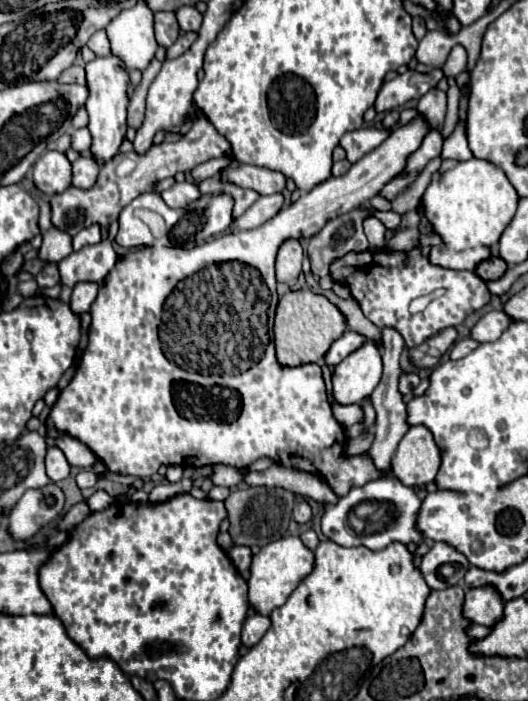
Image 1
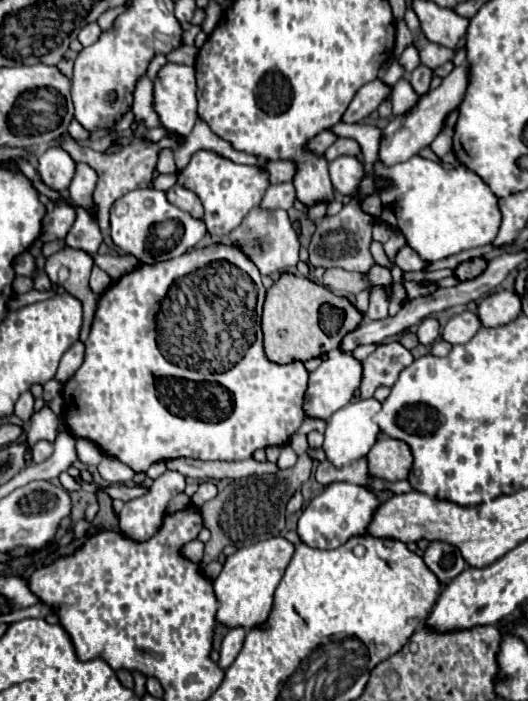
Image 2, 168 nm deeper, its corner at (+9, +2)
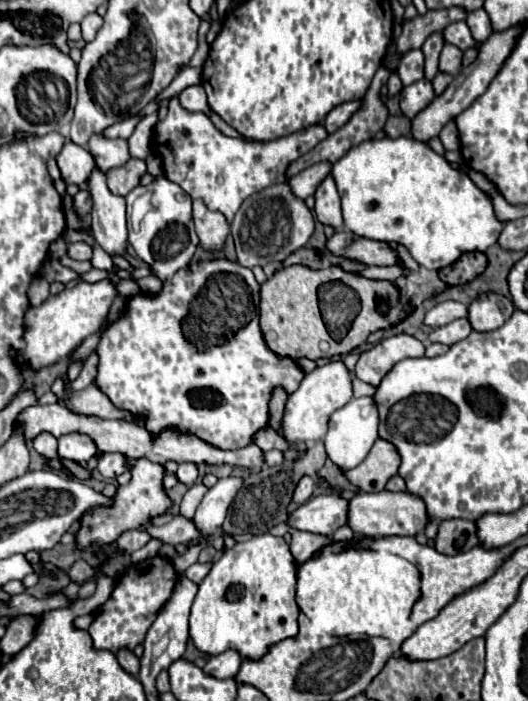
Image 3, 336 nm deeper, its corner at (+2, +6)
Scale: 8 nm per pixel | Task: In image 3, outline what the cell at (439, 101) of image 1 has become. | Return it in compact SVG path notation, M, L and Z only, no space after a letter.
M441 33L429 35L427 41L421 45L421 51L425 55L425 79L429 79L429 81L439 73L437 65L439 65L439 53L441 53L443 45L445 45L445 41L443 41Z

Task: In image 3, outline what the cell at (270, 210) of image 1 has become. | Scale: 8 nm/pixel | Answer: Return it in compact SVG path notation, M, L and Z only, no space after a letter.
M321 161L315 163L307 169L303 169L299 175L295 175L293 179L289 179L293 193L299 199L307 199L309 195L315 193L315 189L321 185L321 181L331 173L331 163L329 161Z

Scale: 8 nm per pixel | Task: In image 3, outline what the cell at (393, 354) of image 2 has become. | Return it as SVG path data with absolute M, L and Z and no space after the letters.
M395 335L379 341L369 351L361 353L355 365L355 375L369 385L379 385L379 379L383 379L383 375L391 371L395 363L407 357L423 357L423 353L425 347L415 337Z

